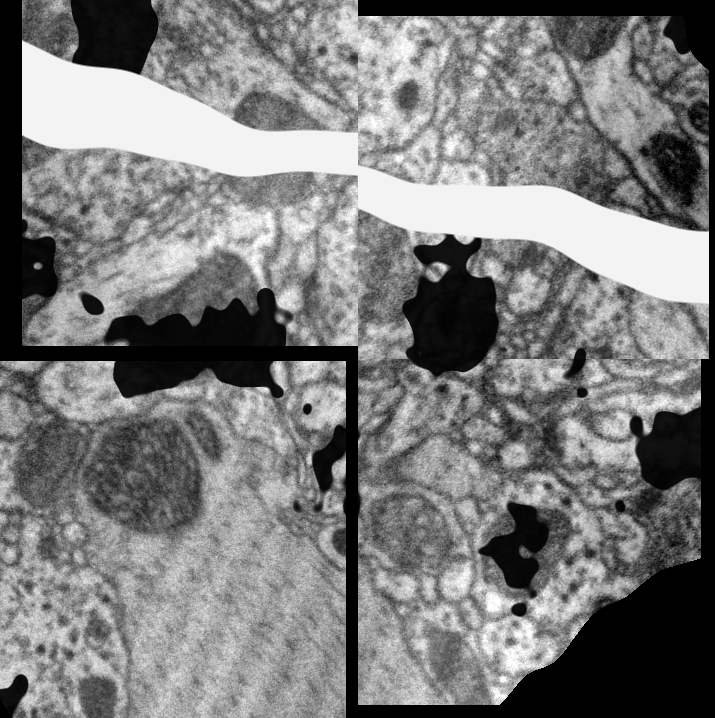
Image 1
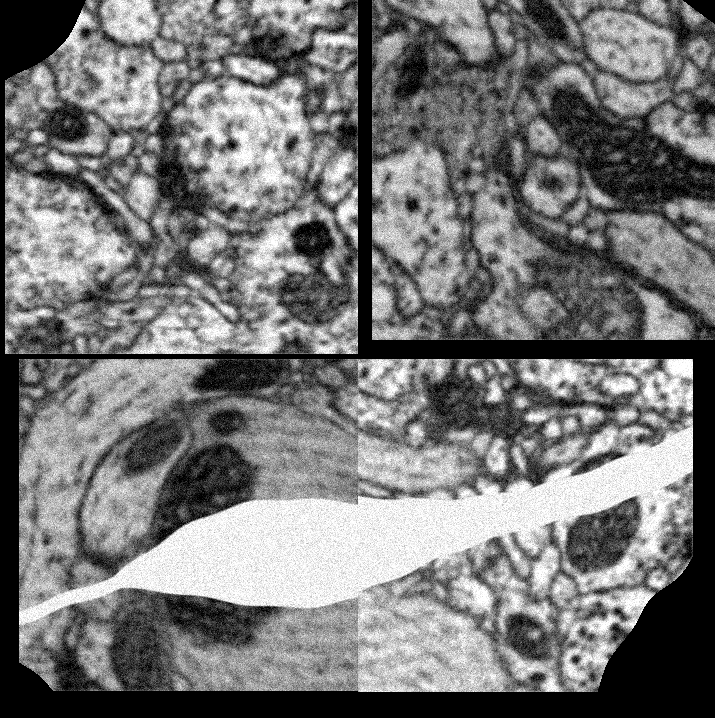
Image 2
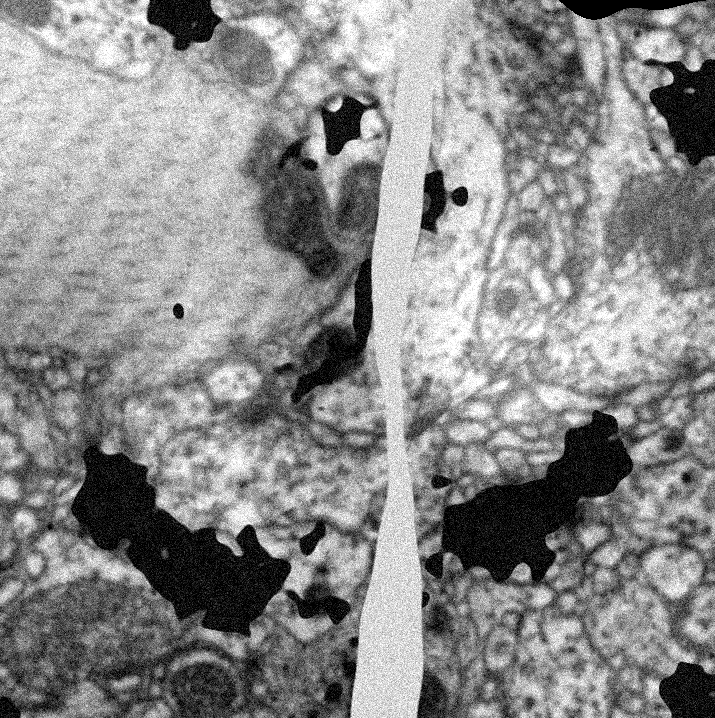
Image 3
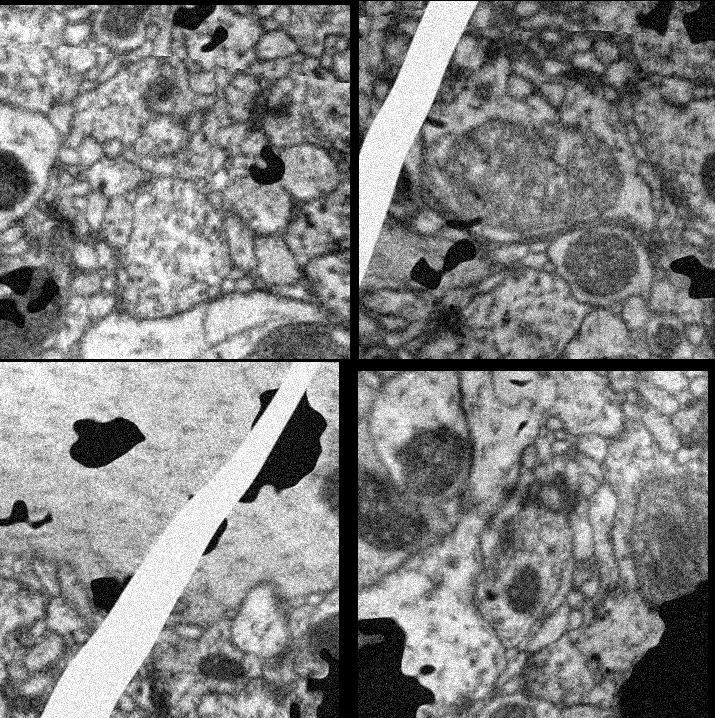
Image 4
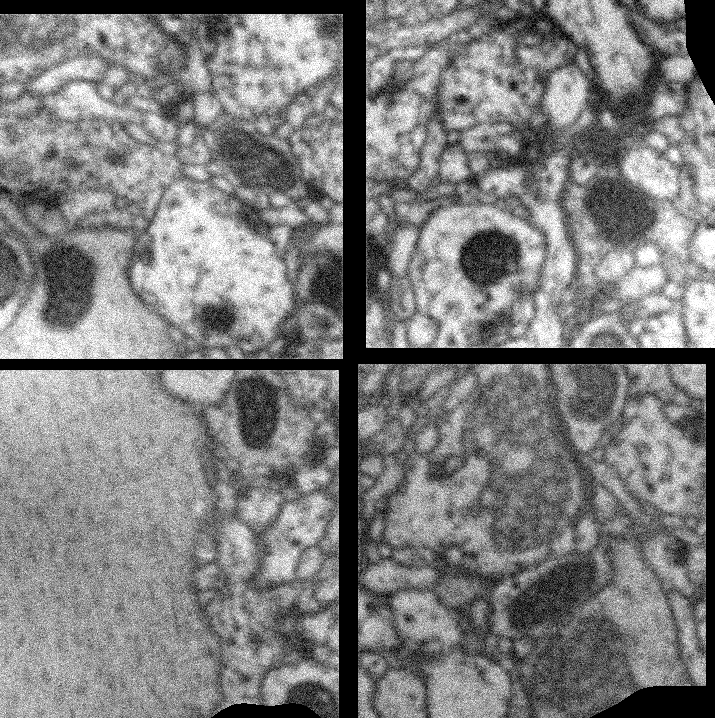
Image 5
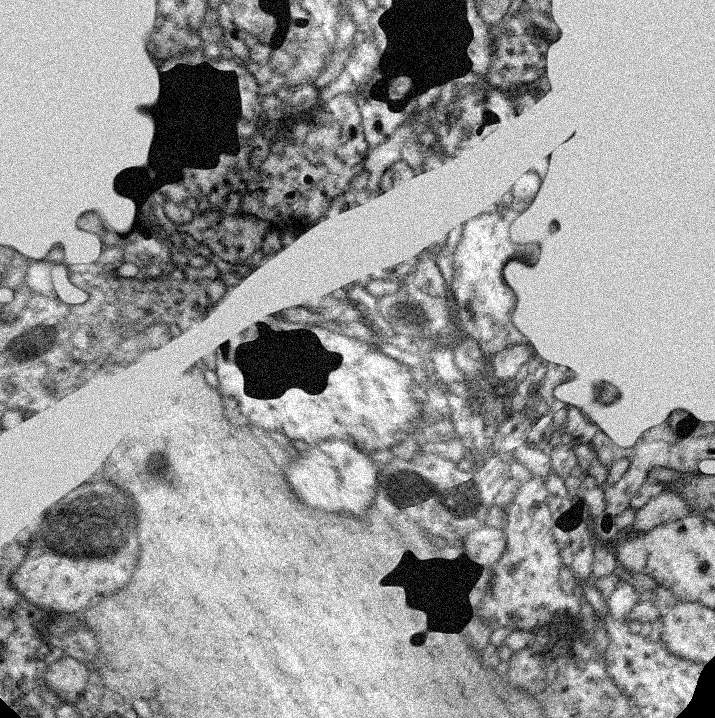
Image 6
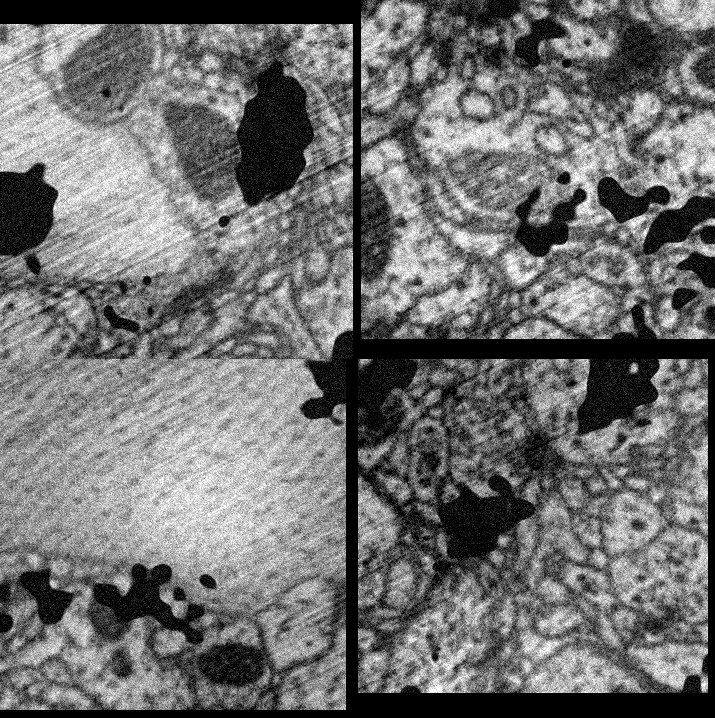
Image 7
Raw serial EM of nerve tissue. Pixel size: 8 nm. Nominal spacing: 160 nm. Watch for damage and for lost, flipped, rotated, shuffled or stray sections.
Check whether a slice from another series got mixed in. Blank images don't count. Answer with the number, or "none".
none

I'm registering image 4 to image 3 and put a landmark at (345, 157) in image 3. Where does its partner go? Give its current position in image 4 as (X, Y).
(409, 436)

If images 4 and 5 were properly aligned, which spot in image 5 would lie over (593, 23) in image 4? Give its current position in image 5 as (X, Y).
(330, 412)

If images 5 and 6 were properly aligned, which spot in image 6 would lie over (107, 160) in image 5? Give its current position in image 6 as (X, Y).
(119, 319)

